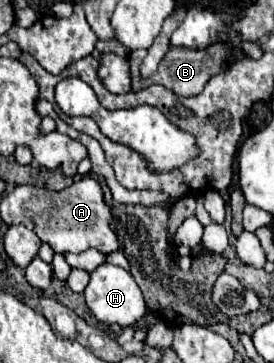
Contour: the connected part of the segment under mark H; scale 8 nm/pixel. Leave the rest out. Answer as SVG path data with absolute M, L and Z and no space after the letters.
M102 264L90 274L90 282L84 290L84 296L86 296L86 304L88 304L90 312L96 316L96 320L100 320L104 324L116 322L122 328L126 328L126 326L132 326L138 318L142 318L146 314L144 296L140 292L138 284L134 282L132 274L126 272L124 268L118 268L112 264Z

